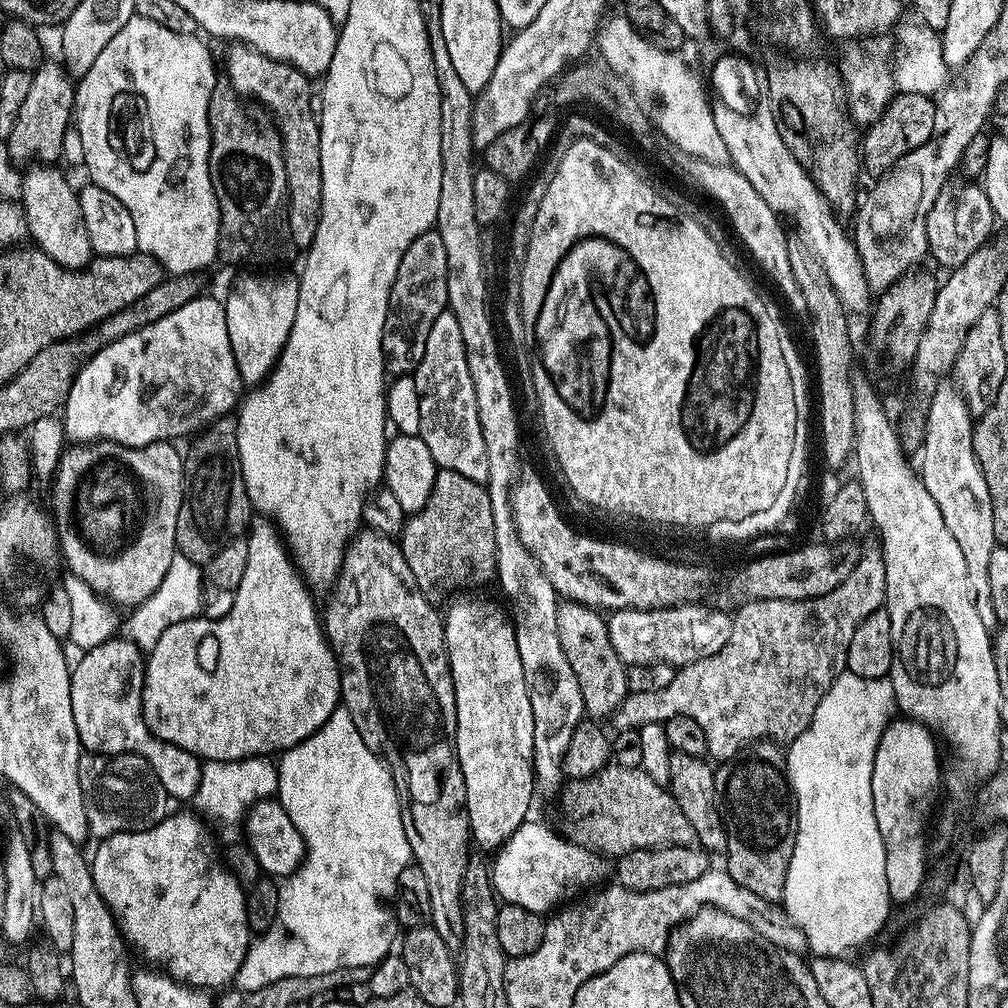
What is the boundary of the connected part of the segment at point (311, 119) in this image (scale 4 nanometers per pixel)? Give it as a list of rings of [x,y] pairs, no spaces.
[[[235,42],[229,43],[227,45],[228,53],[224,56],[224,68],[222,64],[222,72],[228,75],[227,83],[230,85],[233,92],[236,93],[237,97],[245,98],[244,96],[249,96],[252,100],[257,100],[264,108],[269,108],[272,111],[272,116],[276,119],[276,124],[274,123],[275,131],[278,133],[280,138],[280,146],[284,150],[284,169],[286,170],[286,186],[288,187],[288,203],[286,208],[286,219],[288,221],[288,236],[292,239],[293,249],[296,250],[307,250],[312,244],[312,239],[314,234],[318,230],[318,222],[320,221],[320,207],[322,206],[322,174],[320,173],[320,121],[318,119],[317,113],[314,111],[314,88],[310,85],[309,77],[305,76],[304,73],[297,70],[293,64],[287,64],[284,60],[275,60],[270,58],[266,54],[262,54],[258,50],[248,47],[246,44],[237,44]]]

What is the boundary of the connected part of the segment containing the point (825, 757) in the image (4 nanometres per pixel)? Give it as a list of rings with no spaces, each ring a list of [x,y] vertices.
[[[845,670],[836,679],[834,686],[830,686],[830,690],[818,702],[818,710],[814,710],[814,718],[810,722],[810,726],[806,726],[806,730],[802,730],[802,734],[798,734],[798,738],[791,741],[786,748],[788,782],[794,797],[796,841],[790,858],[790,866],[786,870],[782,907],[788,913],[788,919],[802,930],[802,934],[808,943],[807,951],[809,953],[813,952],[811,955],[816,958],[826,956],[843,957],[848,954],[851,948],[856,948],[859,944],[874,939],[883,930],[884,923],[888,920],[890,901],[886,890],[886,850],[882,842],[882,834],[878,834],[878,822],[874,818],[874,798],[870,790],[870,782],[874,774],[874,754],[878,750],[878,742],[882,738],[886,726],[892,723],[896,711],[896,695],[892,689],[891,679],[858,678],[858,674]]]

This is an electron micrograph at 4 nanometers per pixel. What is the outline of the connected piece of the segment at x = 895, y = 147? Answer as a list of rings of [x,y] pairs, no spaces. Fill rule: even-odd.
[[[897,91],[892,97],[892,101],[882,110],[882,114],[872,124],[867,125],[865,136],[862,136],[862,168],[865,173],[869,172],[872,178],[879,178],[893,168],[898,162],[898,158],[902,158],[906,154],[910,154],[910,150],[918,150],[918,146],[922,146],[922,142],[926,142],[930,138],[930,134],[934,132],[934,110],[936,109],[936,101],[932,96],[923,96],[917,92],[901,92]]]

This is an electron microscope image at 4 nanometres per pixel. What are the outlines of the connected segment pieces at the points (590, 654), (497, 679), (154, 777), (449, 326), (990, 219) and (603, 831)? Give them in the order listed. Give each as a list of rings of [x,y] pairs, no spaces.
[[[561,599],[556,606],[558,614],[558,642],[562,642],[562,654],[570,662],[570,670],[578,678],[578,690],[582,690],[584,711],[589,717],[611,717],[616,708],[628,696],[628,668],[618,658],[618,650],[610,642],[607,619],[597,609],[578,601]]]
[[[456,600],[443,613],[444,641],[450,662],[450,674],[454,682],[454,702],[456,703],[456,757],[462,770],[462,778],[466,786],[465,808],[468,810],[468,827],[471,839],[480,848],[497,850],[503,846],[511,835],[518,830],[520,824],[529,819],[528,807],[534,797],[536,776],[532,772],[532,755],[534,754],[534,710],[530,710],[530,698],[526,690],[526,678],[522,674],[522,658],[518,658],[518,642],[516,641],[516,625],[512,623],[509,613],[499,608],[492,600]]]
[[[101,752],[81,755],[78,762],[78,786],[82,786],[82,802],[86,802],[86,822],[93,837],[103,838],[123,832],[141,832],[153,828],[170,814],[170,797],[158,782],[158,774],[133,752],[104,756]]]
[[[445,310],[434,318],[430,338],[426,338],[426,354],[422,354],[422,362],[414,375],[418,386],[418,410],[422,410],[419,436],[426,442],[430,454],[434,454],[437,469],[454,470],[484,484],[488,479],[486,442],[480,429],[474,382],[470,382],[470,370],[466,366],[462,330],[452,312]]]
[[[949,179],[940,187],[926,218],[926,238],[931,259],[936,259],[944,270],[962,266],[966,258],[974,254],[974,250],[989,243],[993,235],[992,224],[997,223],[996,215],[992,213],[990,206],[990,198],[986,198],[983,187],[971,179],[956,179]]]
[[[606,766],[595,776],[572,780],[559,793],[559,800],[568,815],[571,839],[605,858],[619,858],[643,848],[664,848],[667,844],[691,845],[696,838],[671,791],[654,782],[641,767]]]

